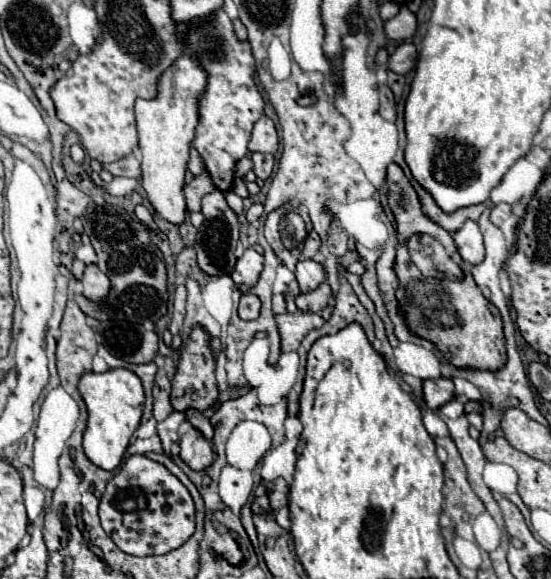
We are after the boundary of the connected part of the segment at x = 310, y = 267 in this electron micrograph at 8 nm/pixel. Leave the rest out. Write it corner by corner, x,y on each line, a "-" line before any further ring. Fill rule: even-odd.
301,258
297,262
297,268
295,268
295,278
299,282
299,288
303,294
315,290
319,284
325,282
325,270
319,262
315,260
307,260
307,258

